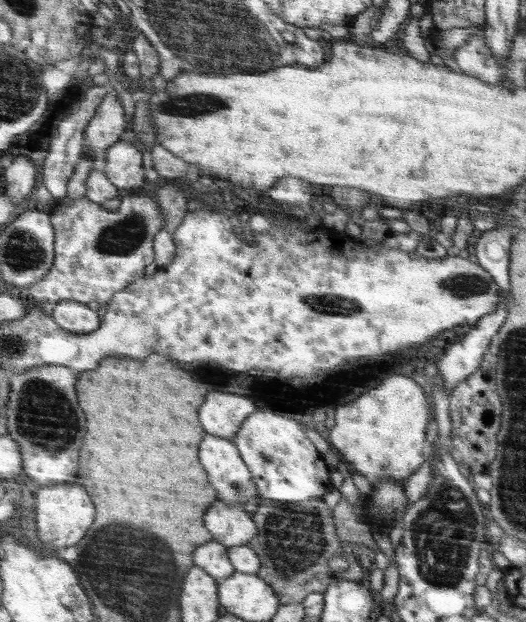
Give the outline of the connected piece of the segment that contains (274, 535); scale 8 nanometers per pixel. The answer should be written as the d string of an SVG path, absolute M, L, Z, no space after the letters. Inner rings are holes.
M311 499L309 503L268 501L269 503L262 501L265 505L258 505L259 509L253 513L257 535L252 539L253 543L246 544L257 553L261 561L257 574L277 591L280 605L302 603L309 594L325 593L329 586L340 580L363 582L364 569L359 565L358 557L352 554L354 544L337 537L333 511L329 505L325 505L325 502L319 499ZM336 556L347 561L347 568L339 573L329 568L329 559Z

